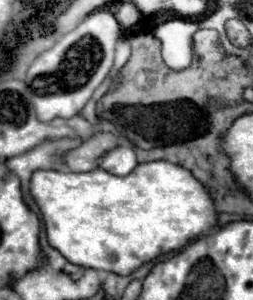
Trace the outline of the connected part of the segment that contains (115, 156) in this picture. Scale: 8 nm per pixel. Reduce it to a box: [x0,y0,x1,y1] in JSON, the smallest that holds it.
[100,147,138,175]

